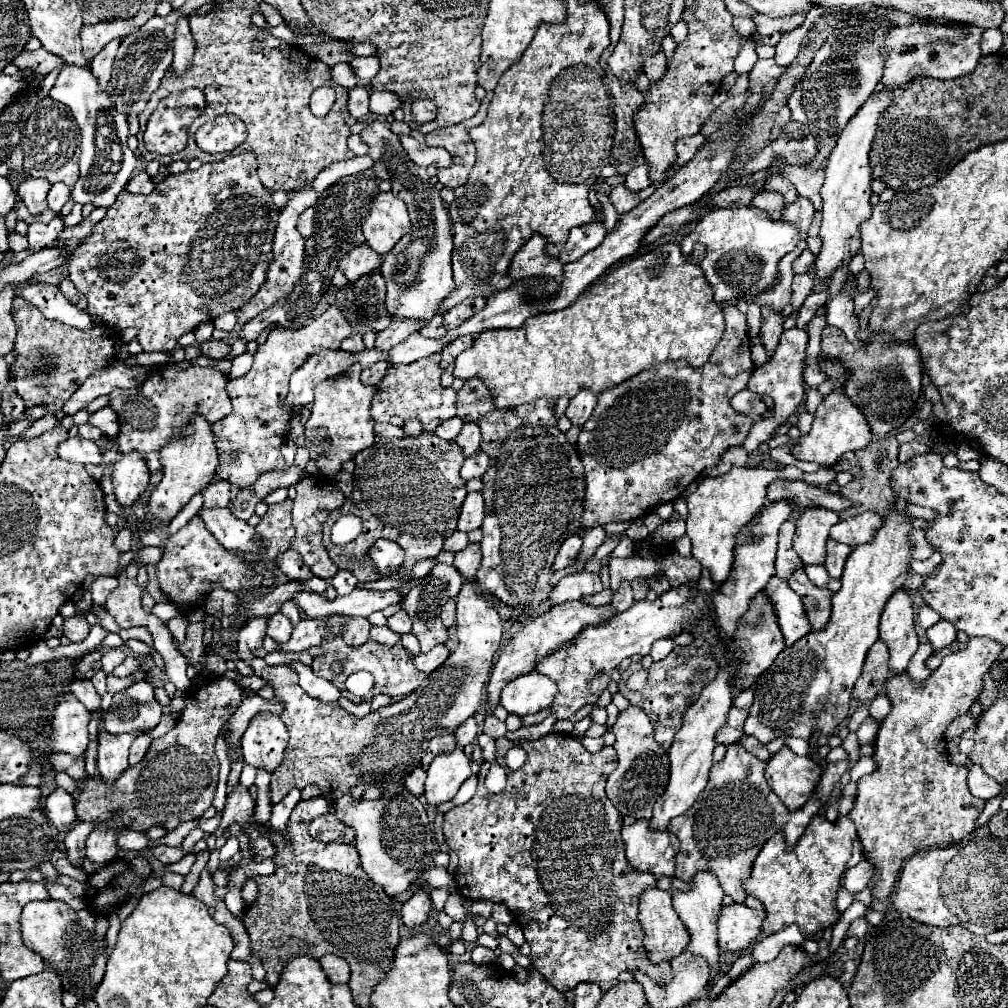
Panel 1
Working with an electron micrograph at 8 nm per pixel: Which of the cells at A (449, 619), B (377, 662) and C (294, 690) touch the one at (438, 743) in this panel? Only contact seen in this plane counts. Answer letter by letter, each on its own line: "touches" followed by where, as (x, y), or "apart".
A: apart
B: apart
C: touches (431, 739)

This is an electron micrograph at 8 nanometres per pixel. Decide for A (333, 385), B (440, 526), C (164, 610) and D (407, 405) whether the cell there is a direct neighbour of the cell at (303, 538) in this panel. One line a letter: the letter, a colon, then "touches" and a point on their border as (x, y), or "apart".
A: touches (325, 475)
B: touches (327, 550)
C: apart
D: apart

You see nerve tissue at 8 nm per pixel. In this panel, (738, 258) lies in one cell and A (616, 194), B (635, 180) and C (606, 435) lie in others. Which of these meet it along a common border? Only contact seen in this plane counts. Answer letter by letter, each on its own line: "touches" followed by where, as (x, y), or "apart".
A: apart
B: apart
C: touches (728, 302)

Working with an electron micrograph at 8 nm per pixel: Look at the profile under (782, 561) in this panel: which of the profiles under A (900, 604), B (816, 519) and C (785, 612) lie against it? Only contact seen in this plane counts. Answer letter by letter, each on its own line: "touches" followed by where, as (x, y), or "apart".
A: apart
B: touches (793, 545)
C: touches (779, 577)

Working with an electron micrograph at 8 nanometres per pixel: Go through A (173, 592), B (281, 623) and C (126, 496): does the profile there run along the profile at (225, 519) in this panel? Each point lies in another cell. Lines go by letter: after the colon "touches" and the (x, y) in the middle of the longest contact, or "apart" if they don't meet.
A: touches (213, 535)
B: apart
C: apart

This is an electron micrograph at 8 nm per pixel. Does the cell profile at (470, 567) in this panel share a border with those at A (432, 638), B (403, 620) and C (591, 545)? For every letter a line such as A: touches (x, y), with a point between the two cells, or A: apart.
A: touches (459, 571)
B: apart
C: apart

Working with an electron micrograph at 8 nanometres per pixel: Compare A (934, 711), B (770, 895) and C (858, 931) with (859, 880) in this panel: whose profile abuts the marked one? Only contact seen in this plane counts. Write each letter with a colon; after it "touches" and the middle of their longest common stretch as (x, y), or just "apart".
A: touches (869, 862)
B: touches (841, 877)
C: apart

